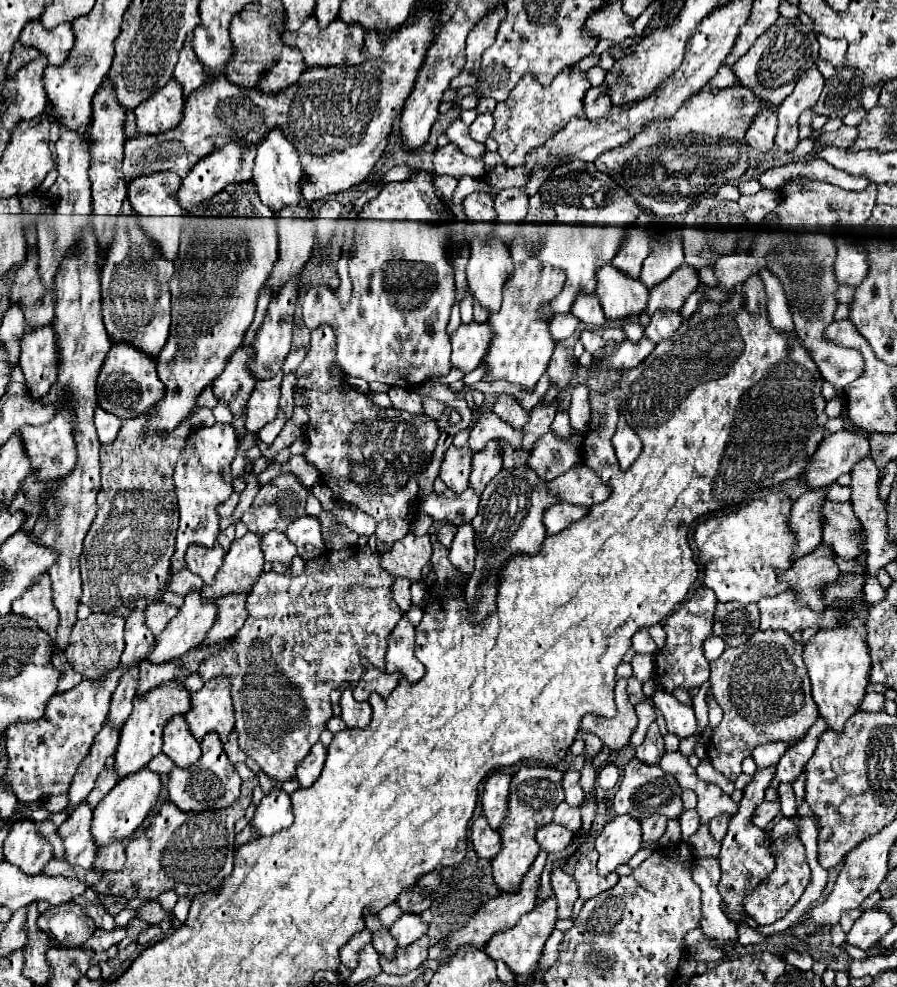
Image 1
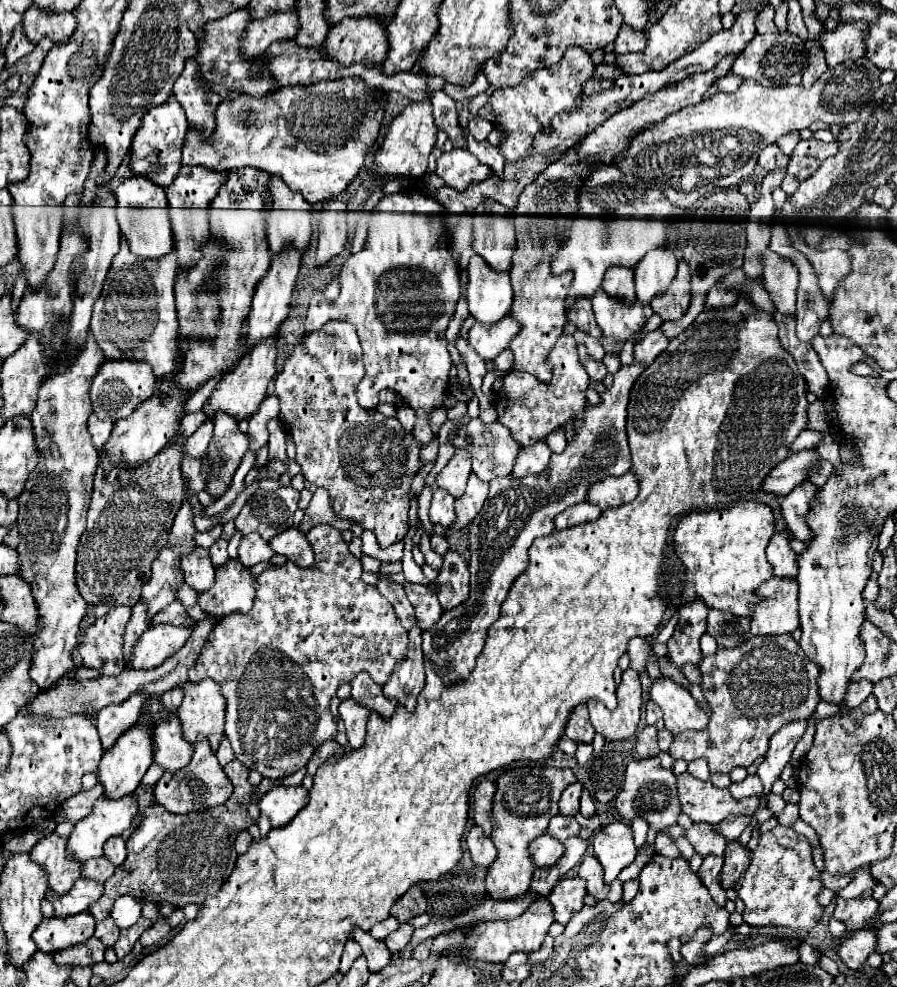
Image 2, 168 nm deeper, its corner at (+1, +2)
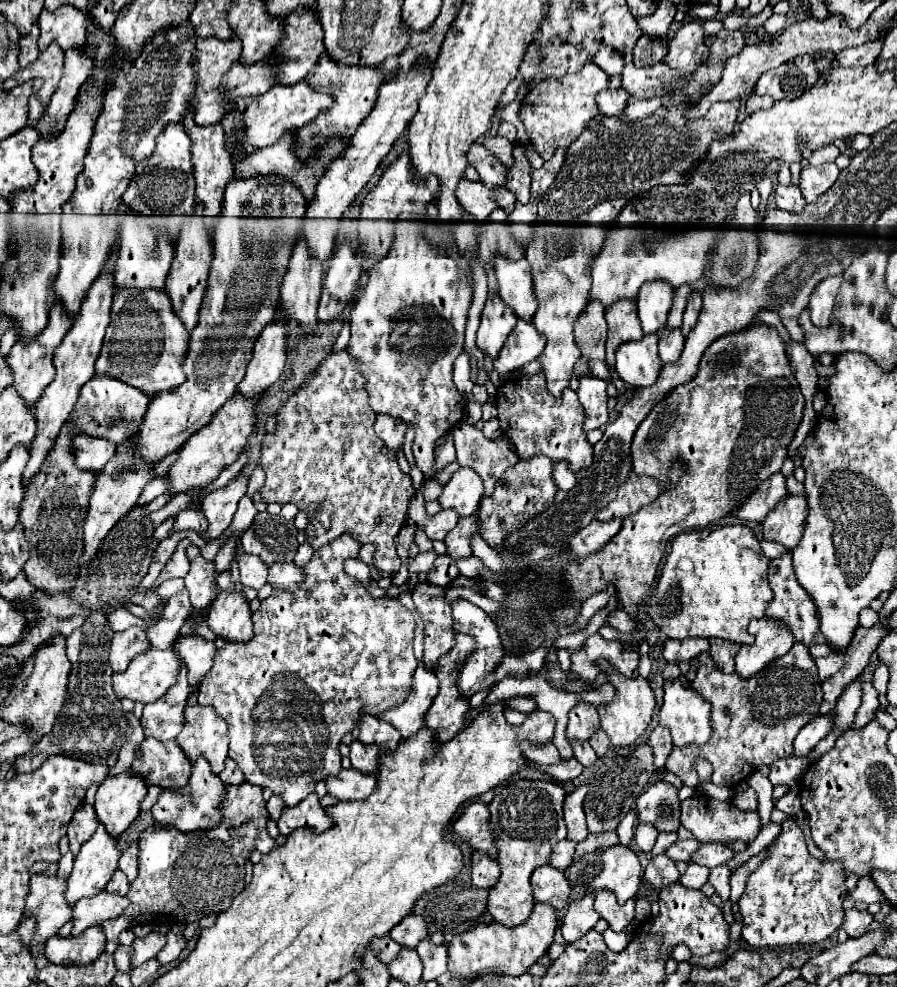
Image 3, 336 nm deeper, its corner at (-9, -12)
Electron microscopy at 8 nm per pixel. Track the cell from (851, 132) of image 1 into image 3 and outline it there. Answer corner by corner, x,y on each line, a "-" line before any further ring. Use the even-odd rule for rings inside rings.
826,162
820,166
804,166
802,174
800,174
800,190
806,198
806,202
814,202
818,200
818,196
822,196
838,178
840,168
834,162

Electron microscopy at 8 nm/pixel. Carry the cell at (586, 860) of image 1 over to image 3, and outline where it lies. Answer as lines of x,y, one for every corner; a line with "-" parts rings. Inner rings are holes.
600,888
594,892
594,896
596,896
594,910
610,924
610,928
614,932
624,930
630,924
630,920
634,918
634,904
636,904
634,898
630,898
626,904
620,906
614,892
610,892
610,890

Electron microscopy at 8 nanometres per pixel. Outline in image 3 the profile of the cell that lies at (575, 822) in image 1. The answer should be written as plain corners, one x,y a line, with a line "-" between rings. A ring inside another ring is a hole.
560,840
556,846
554,846
554,852
552,852
552,858
550,858
550,864
554,864
556,868
568,868
572,864
572,858
574,858
574,852
576,852
576,842
572,840

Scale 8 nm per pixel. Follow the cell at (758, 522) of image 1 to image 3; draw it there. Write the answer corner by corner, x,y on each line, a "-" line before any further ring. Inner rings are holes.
734,524
722,528
702,528
698,532
684,532
674,538
672,550
662,566
662,574
658,586
652,588
646,598
646,612
658,624
658,628
676,640
684,638
724,638
738,644
750,644
754,638
748,634
748,624
752,618
762,618
766,606
772,600
772,592
766,580
770,558
762,554
760,540
750,526

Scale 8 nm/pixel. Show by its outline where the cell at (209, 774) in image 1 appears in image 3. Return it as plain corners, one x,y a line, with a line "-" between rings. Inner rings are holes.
200,756
192,766
190,782
184,790
162,790
158,802
152,806
152,816
162,826
174,826
182,832
206,830
220,822
222,818
222,802
226,800
226,786
220,776
210,770
210,762

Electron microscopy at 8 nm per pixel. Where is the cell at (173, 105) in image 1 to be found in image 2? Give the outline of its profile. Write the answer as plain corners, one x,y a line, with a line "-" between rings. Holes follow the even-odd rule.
174,96
164,106
156,106
146,112
142,118
142,126
136,132
132,140
132,152
130,152
130,170
136,176
144,176
156,186
168,188
182,166
182,144
184,136
188,132
188,120
184,118
184,110
180,110

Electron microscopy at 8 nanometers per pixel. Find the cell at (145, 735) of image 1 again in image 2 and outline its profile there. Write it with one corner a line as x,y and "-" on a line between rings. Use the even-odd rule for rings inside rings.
152,698
150,704
152,706
148,706
148,714
144,714
142,720
134,728
124,732
122,738
118,738
118,742
102,756
102,762
100,762
96,774
98,774
98,782
104,786
106,798
120,800
122,796
134,794
142,776
146,774
148,766
152,764
152,720
164,718
164,712
162,712
158,698

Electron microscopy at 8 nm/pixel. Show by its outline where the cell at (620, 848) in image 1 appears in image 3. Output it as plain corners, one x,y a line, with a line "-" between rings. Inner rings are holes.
622,844
598,850
590,856
584,856
580,862
574,862
566,870
566,878
570,880
572,894
582,894
584,896
586,892
592,894
598,888
606,888
606,890
612,890
616,894
620,904
624,904
628,898
632,898
638,892
640,876
642,876
642,866
640,866
638,854
630,846
622,846

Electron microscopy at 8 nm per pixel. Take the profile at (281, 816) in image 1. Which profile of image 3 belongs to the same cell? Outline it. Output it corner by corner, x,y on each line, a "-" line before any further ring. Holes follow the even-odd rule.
310,794
306,800
302,800
292,808
284,808
278,820
278,828
282,836
292,834
292,830
296,830
298,826
312,826
318,832
324,832
326,828
330,828
330,824
332,824
332,818
320,806
320,800
316,794

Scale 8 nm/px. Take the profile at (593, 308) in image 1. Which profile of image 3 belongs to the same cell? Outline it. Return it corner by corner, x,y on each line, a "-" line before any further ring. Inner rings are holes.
588,302
586,310
576,318
574,336
584,358
606,360
606,320
602,302

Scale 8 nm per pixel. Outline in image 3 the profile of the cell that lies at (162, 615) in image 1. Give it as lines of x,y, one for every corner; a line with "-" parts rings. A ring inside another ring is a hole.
190,634
190,636
180,636
176,638
174,648
182,656
186,668
188,668
188,680
192,686
198,686
202,676
210,670
216,644
212,640
204,640
202,636

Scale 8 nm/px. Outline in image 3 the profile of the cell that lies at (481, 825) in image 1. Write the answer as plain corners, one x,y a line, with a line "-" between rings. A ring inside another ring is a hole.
476,850
472,854
472,884
476,888
492,888
498,876
500,876
498,862
492,860
486,852

